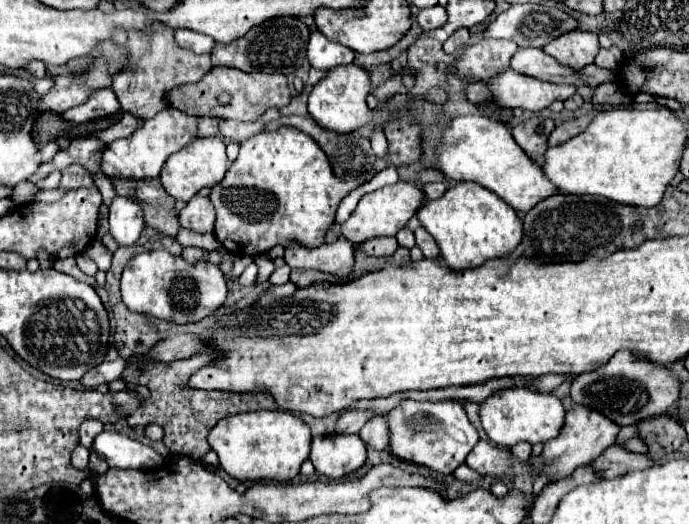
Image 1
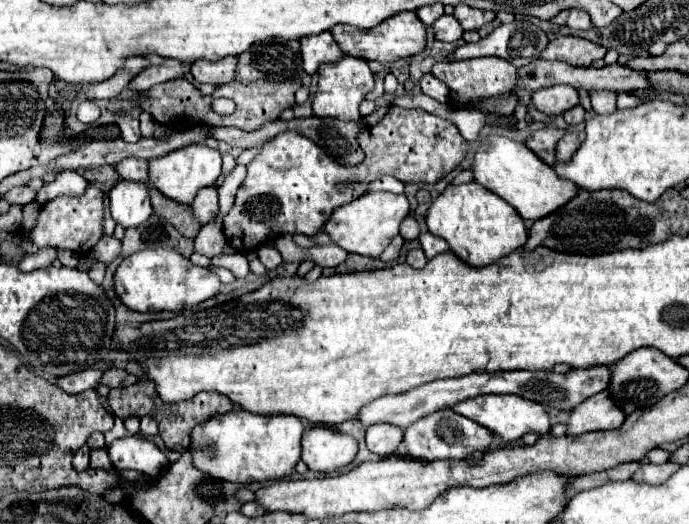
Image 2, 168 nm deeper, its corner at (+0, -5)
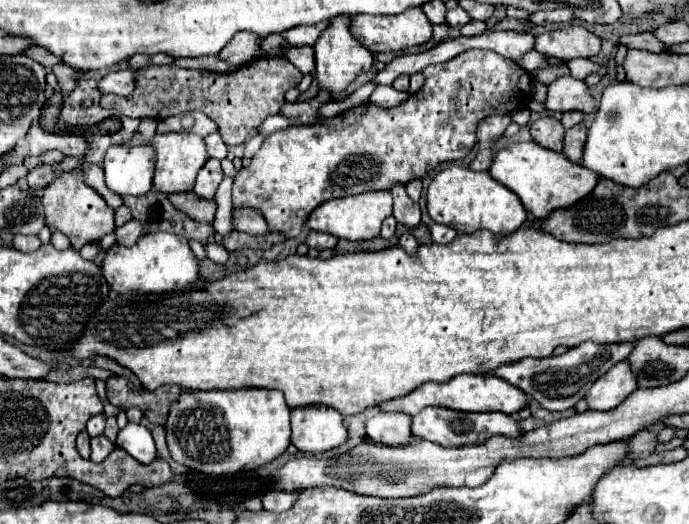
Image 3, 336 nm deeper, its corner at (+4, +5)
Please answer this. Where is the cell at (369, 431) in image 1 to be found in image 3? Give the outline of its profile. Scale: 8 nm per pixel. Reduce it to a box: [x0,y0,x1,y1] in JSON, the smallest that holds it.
[366,412,412,446]

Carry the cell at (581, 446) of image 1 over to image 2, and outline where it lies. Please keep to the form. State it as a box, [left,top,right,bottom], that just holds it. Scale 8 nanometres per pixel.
[566,392,624,436]

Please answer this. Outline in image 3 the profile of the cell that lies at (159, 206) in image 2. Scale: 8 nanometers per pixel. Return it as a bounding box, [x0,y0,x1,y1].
[168,192,216,222]

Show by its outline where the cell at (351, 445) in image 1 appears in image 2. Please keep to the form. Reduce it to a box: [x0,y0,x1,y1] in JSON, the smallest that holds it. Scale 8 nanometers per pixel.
[302,426,358,472]

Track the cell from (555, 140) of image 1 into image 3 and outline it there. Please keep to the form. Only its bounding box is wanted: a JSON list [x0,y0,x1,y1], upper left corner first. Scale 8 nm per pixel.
[564,124,586,164]

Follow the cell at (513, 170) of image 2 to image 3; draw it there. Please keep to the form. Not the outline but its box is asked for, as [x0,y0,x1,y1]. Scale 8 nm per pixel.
[490,142,600,220]

